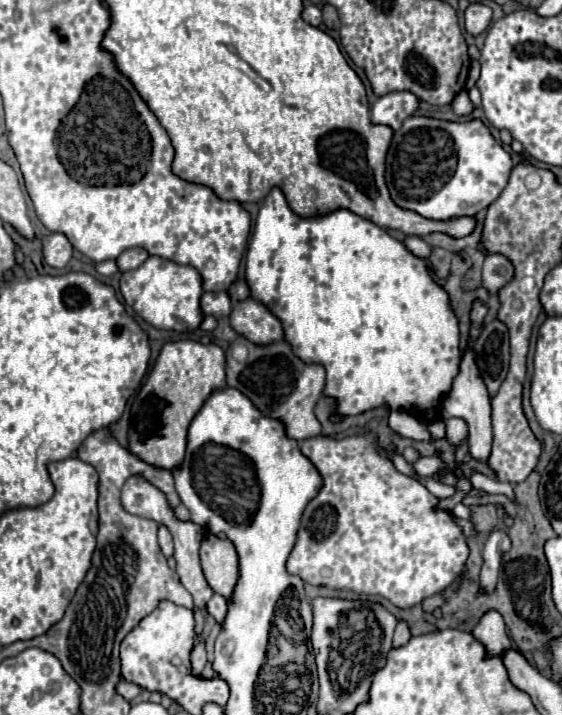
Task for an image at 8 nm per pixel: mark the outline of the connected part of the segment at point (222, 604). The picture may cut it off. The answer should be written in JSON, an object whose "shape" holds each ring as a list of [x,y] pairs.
{"shape":[[[215,593],[207,603],[207,611],[217,619],[217,623],[223,623],[225,613],[227,613],[227,599]]]}

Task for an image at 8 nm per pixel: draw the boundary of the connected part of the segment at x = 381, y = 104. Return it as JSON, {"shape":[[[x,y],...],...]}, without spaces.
{"shape":[[[391,91],[379,97],[371,107],[371,121],[393,127],[395,131],[419,107],[419,97],[411,91]]]}

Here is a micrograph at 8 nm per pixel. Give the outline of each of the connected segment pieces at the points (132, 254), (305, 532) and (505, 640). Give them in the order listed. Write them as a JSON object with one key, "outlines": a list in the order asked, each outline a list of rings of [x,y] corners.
{"outlines":[[[[125,249],[117,257],[117,267],[119,267],[119,271],[129,271],[129,269],[139,267],[147,257],[149,257],[149,253],[143,249]]],[[[319,435],[301,441],[299,449],[321,473],[323,487],[303,511],[297,541],[287,559],[289,573],[299,575],[311,585],[377,593],[397,607],[413,607],[451,585],[469,555],[461,529],[449,511],[435,511],[437,497],[419,481],[399,473],[393,463],[375,449],[373,435],[355,435],[343,441]]],[[[489,609],[481,617],[477,627],[473,629],[473,637],[487,647],[489,655],[503,655],[503,651],[511,645],[511,639],[507,637],[507,631],[505,631],[503,617],[495,609]]]]}

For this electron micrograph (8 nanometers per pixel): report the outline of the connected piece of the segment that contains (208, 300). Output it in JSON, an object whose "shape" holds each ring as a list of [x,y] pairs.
{"shape":[[[219,291],[219,293],[203,293],[201,295],[201,311],[205,315],[213,315],[213,317],[225,317],[231,313],[231,299],[227,291]]]}

